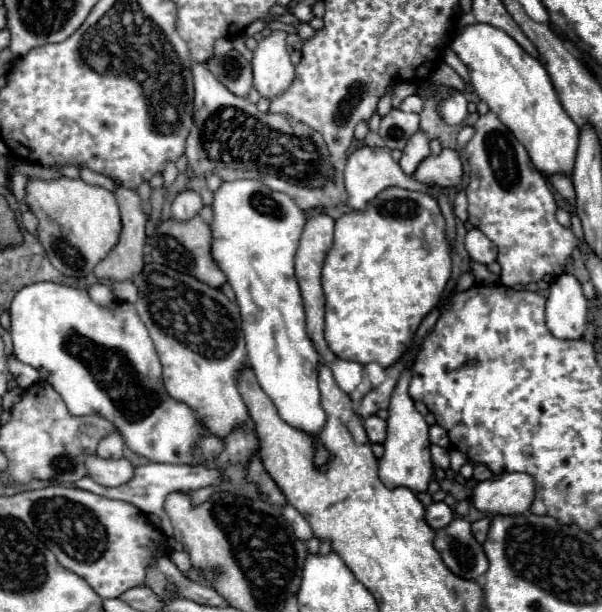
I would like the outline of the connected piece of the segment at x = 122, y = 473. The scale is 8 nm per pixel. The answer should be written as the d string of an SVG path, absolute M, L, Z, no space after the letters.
M90 455L86 457L86 475L104 487L118 487L134 477L134 467L126 459L102 459Z

